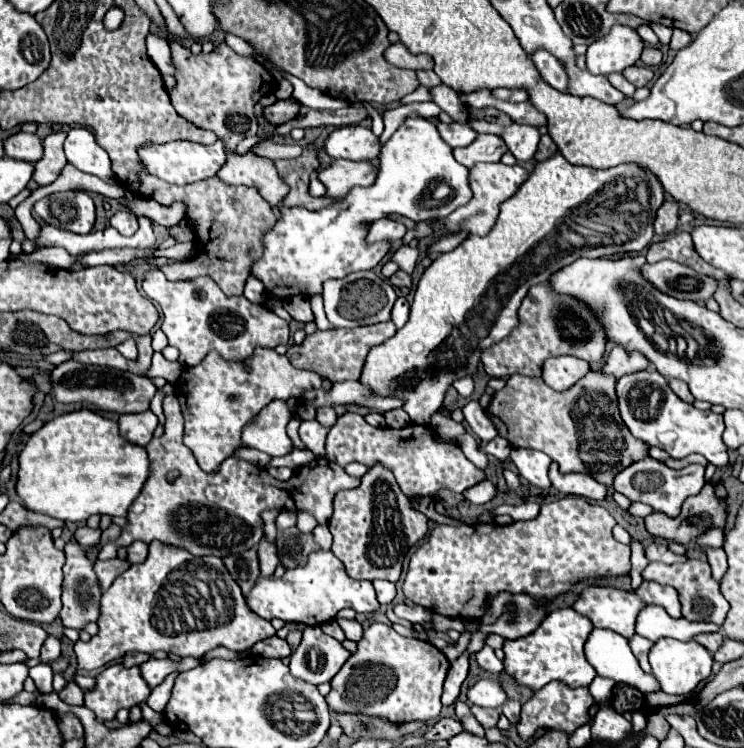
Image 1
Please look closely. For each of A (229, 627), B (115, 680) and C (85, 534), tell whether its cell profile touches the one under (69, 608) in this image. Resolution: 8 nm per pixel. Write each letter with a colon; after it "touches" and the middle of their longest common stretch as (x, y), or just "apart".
A: touches (99, 606)
B: apart
C: touches (79, 544)

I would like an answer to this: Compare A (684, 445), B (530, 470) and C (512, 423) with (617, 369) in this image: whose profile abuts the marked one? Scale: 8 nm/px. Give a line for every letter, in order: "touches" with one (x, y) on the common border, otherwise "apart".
A: touches (634, 372)
B: apart
C: touches (608, 374)

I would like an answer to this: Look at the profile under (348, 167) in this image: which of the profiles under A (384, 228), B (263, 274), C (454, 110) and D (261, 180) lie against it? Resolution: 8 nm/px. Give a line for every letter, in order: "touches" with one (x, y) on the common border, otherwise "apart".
A: apart
B: touches (359, 186)
C: apart
D: apart

